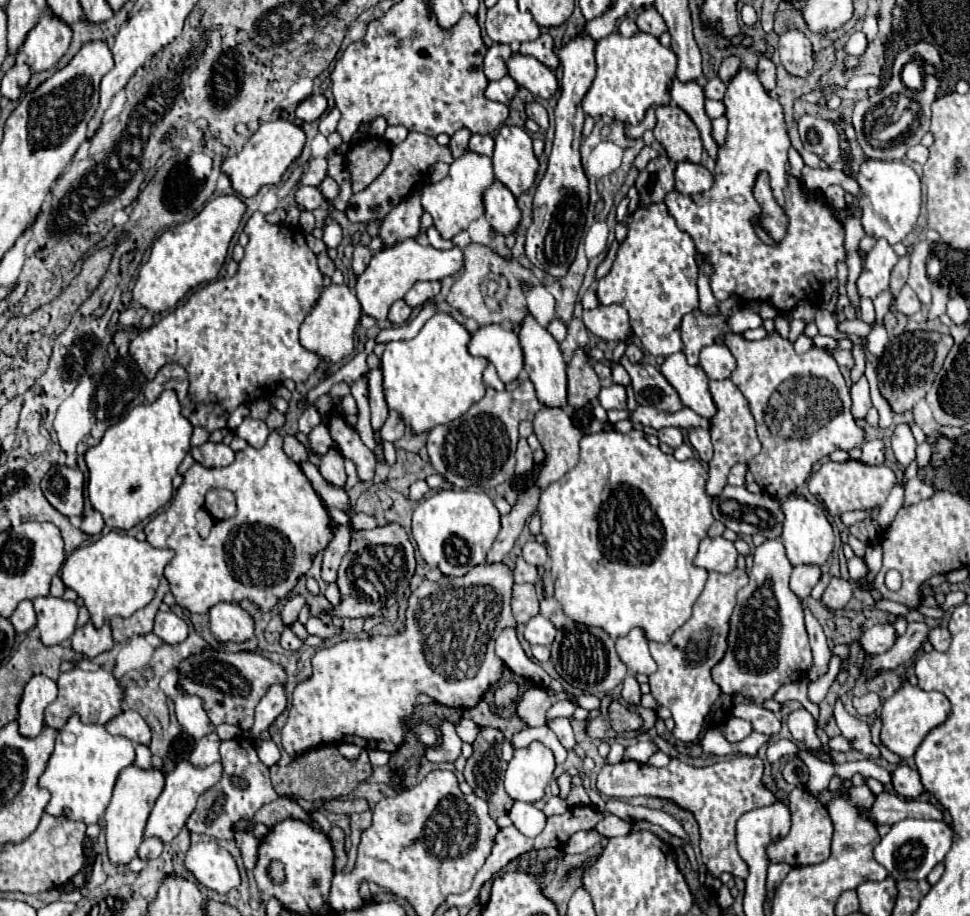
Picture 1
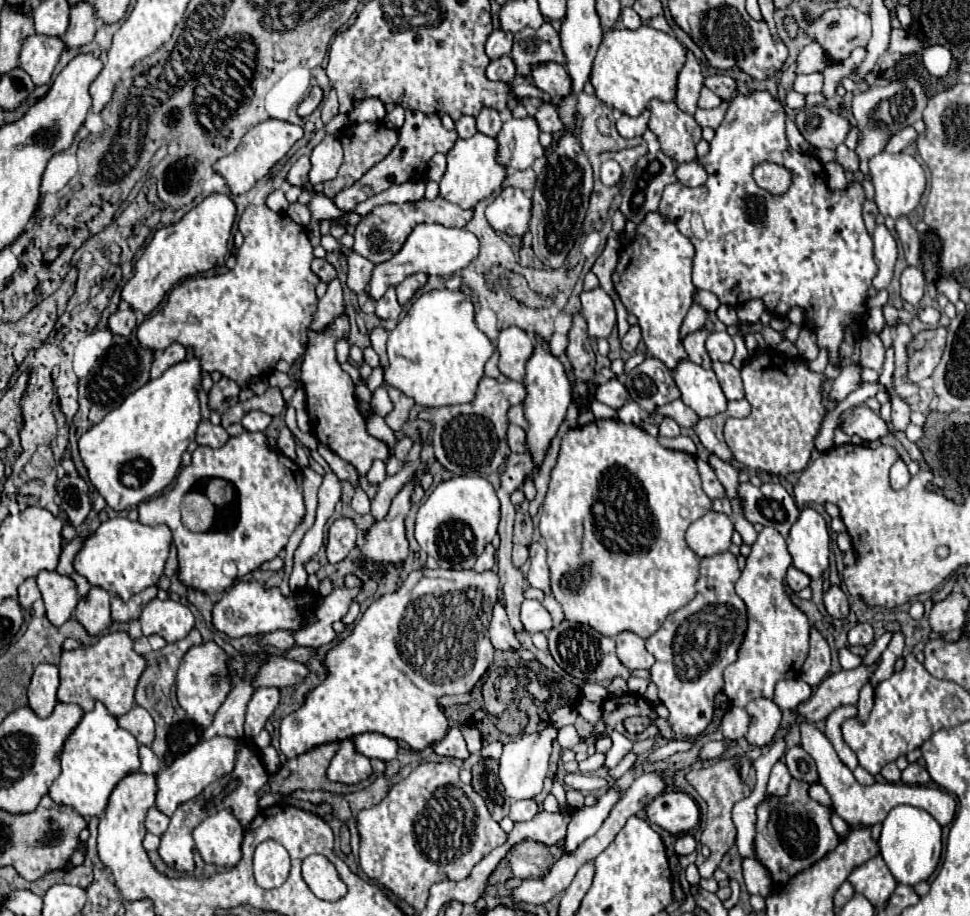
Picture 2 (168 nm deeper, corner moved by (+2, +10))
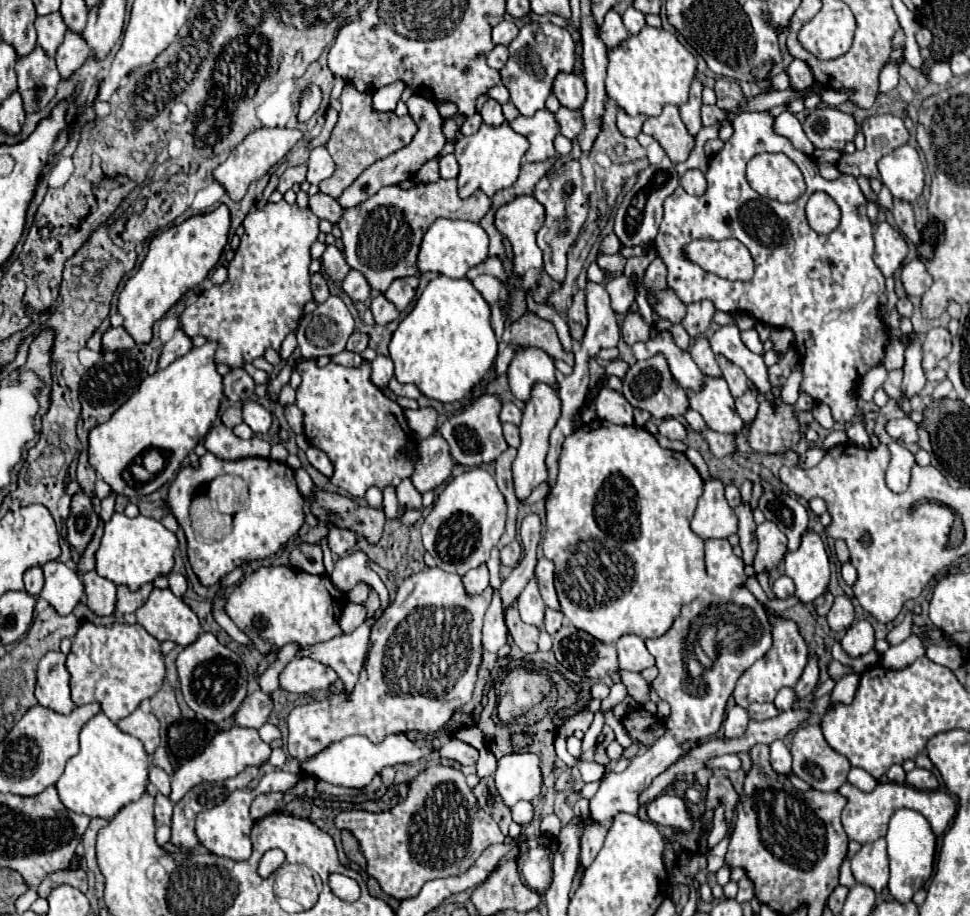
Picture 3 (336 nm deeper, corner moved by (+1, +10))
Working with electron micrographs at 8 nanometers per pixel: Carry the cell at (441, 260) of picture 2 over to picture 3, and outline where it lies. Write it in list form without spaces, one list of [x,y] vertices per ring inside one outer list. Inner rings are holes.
[[[437,218],[435,224],[423,236],[417,266],[421,272],[435,272],[449,278],[465,278],[469,268],[477,266],[487,258],[489,254],[487,248],[489,248],[489,236],[477,222]]]

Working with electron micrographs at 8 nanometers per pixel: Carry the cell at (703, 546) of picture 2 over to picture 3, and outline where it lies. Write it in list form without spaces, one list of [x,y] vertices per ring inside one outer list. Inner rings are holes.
[[[709,476],[705,480],[705,488],[691,520],[691,528],[703,540],[729,538],[737,532],[737,516],[725,500],[725,486],[719,478]]]

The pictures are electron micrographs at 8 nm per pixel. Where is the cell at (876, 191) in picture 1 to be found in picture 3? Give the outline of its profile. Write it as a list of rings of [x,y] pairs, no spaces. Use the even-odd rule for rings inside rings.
[[[905,144],[879,160],[881,182],[891,190],[895,198],[913,202],[923,190],[923,162],[917,148]]]

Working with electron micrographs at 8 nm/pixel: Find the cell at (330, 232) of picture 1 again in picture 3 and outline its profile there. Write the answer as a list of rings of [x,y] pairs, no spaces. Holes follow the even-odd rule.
[[[327,246],[325,254],[323,254],[323,272],[329,280],[333,282],[341,282],[347,274],[349,274],[349,264],[345,262],[345,256],[337,250],[337,246]]]

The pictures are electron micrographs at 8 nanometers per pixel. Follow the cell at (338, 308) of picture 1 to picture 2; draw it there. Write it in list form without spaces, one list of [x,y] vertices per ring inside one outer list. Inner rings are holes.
[[[348,314],[336,316],[326,328],[322,330],[310,330],[308,332],[308,350],[304,354],[302,362],[302,374],[300,380],[306,390],[306,408],[310,416],[312,434],[318,442],[326,444],[332,452],[336,452],[340,458],[348,460],[356,466],[360,476],[366,476],[372,460],[380,458],[386,460],[390,456],[390,450],[380,440],[372,438],[366,432],[364,416],[358,412],[358,400],[354,394],[354,382],[348,372],[340,368],[336,362],[336,342],[342,338],[348,338],[350,334],[350,318]]]

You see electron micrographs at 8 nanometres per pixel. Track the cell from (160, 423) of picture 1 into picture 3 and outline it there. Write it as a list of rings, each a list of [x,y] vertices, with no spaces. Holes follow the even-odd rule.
[[[205,342],[167,368],[147,376],[139,390],[105,424],[91,430],[89,462],[119,496],[141,498],[167,484],[217,420],[223,400],[223,376],[217,372],[215,350],[217,342]],[[151,448],[163,456],[163,470],[159,474],[149,474],[143,468],[141,456]]]

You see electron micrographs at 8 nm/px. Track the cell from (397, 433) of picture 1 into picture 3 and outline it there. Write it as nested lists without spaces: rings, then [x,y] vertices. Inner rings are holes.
[[[391,378],[389,388],[391,388],[397,396],[407,396],[407,398],[415,398],[415,400],[421,396],[421,392],[419,392],[419,388],[417,388],[415,384],[399,384],[395,378]]]

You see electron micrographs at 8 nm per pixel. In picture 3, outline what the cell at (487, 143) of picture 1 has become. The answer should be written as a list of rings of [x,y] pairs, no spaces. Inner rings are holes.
[[[487,100],[481,108],[481,116],[483,116],[483,122],[489,124],[489,126],[499,126],[505,122],[503,118],[503,112],[501,112],[501,104],[495,102],[495,100]]]

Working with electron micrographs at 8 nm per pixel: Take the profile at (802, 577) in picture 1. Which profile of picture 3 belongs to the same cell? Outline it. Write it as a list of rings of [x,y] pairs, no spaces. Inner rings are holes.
[[[779,576],[779,578],[773,582],[771,588],[773,588],[775,598],[779,598],[779,600],[785,600],[785,598],[793,596],[793,592],[795,592],[795,584],[793,584],[791,578],[787,578],[787,576]]]

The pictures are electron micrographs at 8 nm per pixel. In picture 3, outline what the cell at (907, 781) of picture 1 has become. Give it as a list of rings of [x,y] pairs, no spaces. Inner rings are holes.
[[[915,768],[907,774],[907,784],[911,784],[917,790],[937,790],[939,788],[939,780],[933,772],[923,770],[923,768]]]

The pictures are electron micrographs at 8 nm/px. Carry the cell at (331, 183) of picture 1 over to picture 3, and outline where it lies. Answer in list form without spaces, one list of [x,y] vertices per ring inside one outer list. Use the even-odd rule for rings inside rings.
[[[325,146],[311,150],[309,162],[307,162],[307,180],[311,184],[319,184],[321,180],[329,178],[333,174],[333,170],[335,170],[335,162]]]

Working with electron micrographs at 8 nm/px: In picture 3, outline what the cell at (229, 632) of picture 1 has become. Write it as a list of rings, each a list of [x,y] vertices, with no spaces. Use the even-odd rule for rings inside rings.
[[[261,566],[233,588],[225,600],[225,612],[249,636],[253,648],[267,656],[289,642],[305,648],[341,636],[339,618],[345,604],[347,594],[337,590],[327,574],[307,574],[289,566]]]

